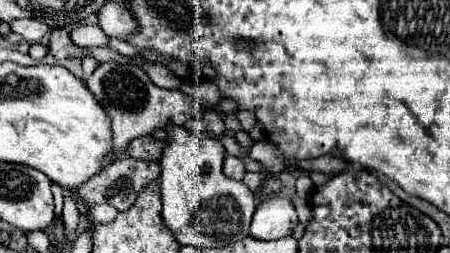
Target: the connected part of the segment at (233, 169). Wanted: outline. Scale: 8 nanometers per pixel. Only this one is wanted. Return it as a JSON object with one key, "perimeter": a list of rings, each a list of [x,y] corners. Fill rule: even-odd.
{"perimeter":[[[227,155],[227,157],[225,157],[223,171],[225,171],[225,175],[227,175],[229,179],[237,179],[237,181],[241,181],[243,175],[245,175],[245,165],[243,165],[243,161],[241,161],[239,157],[231,157],[231,155]]]}

